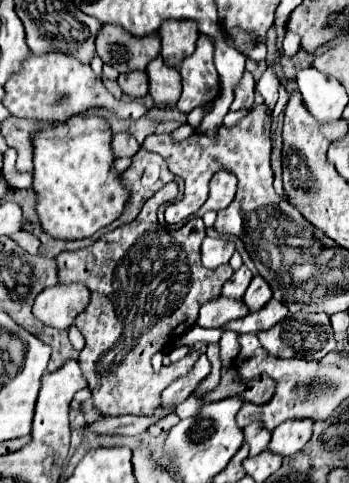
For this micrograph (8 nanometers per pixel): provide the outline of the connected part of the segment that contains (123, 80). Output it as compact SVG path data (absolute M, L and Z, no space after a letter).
M127 72L127 74L119 74L117 78L119 86L123 88L123 92L127 96L135 96L135 98L141 98L149 92L149 80L147 80L147 74L145 72Z

